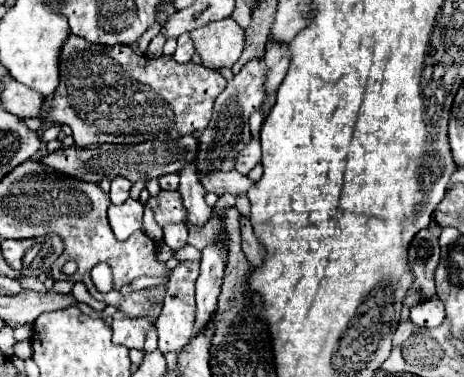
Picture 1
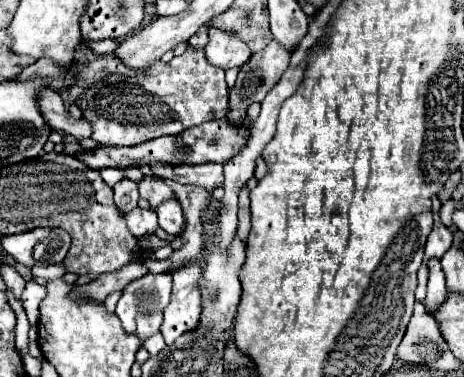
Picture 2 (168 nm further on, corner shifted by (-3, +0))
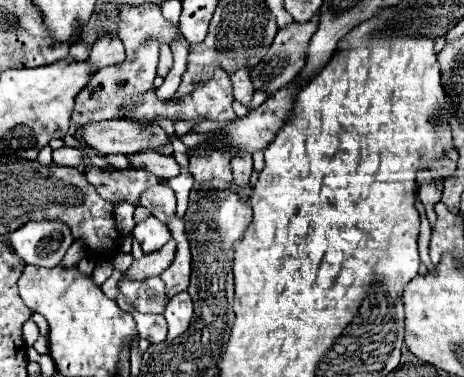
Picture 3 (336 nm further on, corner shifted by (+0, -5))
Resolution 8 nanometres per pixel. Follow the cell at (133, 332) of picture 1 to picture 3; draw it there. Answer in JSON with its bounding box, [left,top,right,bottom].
[119,276,167,314]

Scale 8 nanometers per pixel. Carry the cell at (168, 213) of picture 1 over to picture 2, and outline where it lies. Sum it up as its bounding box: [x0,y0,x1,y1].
[138,175,174,207]

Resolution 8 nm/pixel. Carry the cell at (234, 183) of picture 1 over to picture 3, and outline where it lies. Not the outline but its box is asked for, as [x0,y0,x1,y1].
[127,150,181,180]

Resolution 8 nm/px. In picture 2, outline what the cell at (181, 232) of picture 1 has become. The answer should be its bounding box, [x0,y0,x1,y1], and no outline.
[156,199,184,235]

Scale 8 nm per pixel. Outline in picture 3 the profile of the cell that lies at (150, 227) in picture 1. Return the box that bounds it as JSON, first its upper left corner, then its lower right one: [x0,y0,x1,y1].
[123,238,175,280]

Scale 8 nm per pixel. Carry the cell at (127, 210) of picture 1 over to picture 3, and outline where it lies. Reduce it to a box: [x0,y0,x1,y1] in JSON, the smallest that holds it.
[131,216,171,254]

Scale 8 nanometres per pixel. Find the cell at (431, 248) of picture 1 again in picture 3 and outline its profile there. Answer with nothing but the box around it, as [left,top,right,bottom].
[419,182,441,226]

